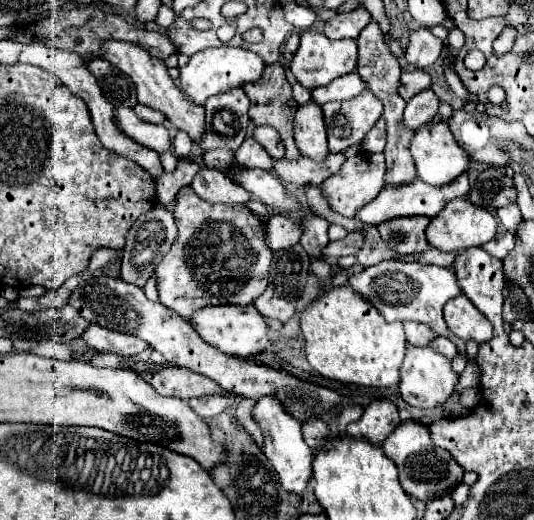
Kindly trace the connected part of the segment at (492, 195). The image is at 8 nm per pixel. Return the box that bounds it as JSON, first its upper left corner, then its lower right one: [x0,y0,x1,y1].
[467,167,517,209]

